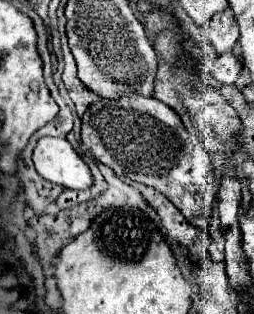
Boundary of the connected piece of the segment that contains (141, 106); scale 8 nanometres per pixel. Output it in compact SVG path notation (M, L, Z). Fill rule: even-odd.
M126 93L120 99L100 99L100 103L92 103L82 115L82 143L100 163L108 165L124 181L158 189L164 197L174 201L186 221L206 231L212 221L212 205L202 200L207 195L209 200L215 199L218 183L212 179L212 165L202 145L200 149L197 145L195 155L198 157L193 169L192 145L188 145L186 137L188 133L180 117L168 105L138 93ZM205 190L209 194L205 194Z

